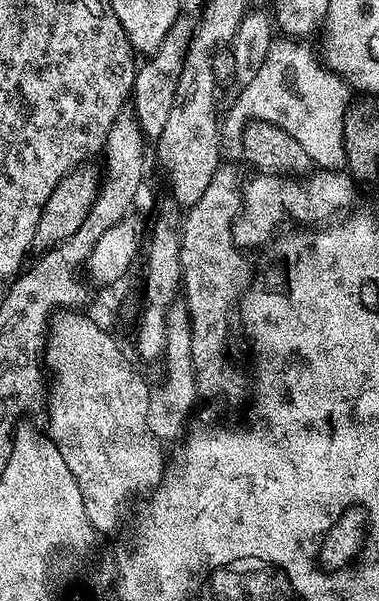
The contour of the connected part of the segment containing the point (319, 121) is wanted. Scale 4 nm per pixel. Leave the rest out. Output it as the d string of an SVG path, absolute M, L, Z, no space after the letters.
M296 40L273 41L266 61L248 82L243 83L240 99L228 110L228 126L235 132L243 131L253 120L267 120L280 126L302 144L309 163L321 170L342 170L348 164L349 147L344 141L344 119L349 117L348 94L350 87L335 70L329 70L319 57Z

